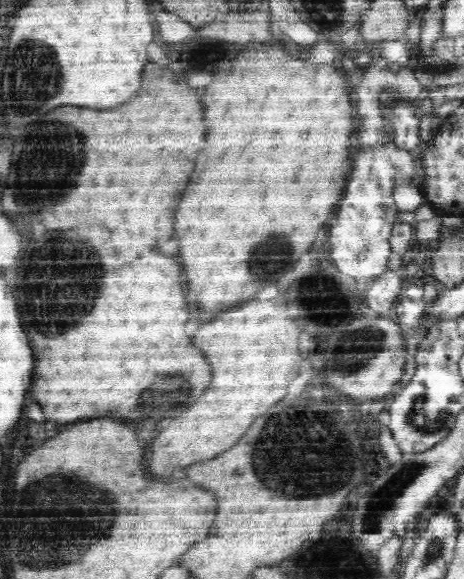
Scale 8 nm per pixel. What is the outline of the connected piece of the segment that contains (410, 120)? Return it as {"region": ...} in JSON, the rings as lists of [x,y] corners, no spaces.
{"region":[[[394,100],[394,114],[388,117],[392,128],[394,129],[397,147],[405,148],[406,151],[414,151],[421,148],[423,143],[415,131],[418,125],[418,116],[416,115],[416,103],[409,104],[399,100]]]}

